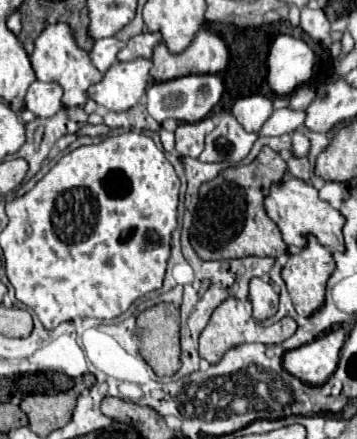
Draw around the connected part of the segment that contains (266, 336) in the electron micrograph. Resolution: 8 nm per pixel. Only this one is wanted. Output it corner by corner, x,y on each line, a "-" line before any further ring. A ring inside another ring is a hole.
227,298
225,302
221,302
215,308
209,324
201,332
199,356
203,360
207,360
209,364
217,364
223,358
223,354
229,352
231,348
237,348
237,346
249,344
249,342
261,342
261,344
267,344
267,346
275,346
275,344
281,344
287,338
291,338
295,334
295,330
297,330
297,322
293,318
283,318
273,326
263,326
261,322
253,320
249,300
243,302
243,300
237,300
237,298

